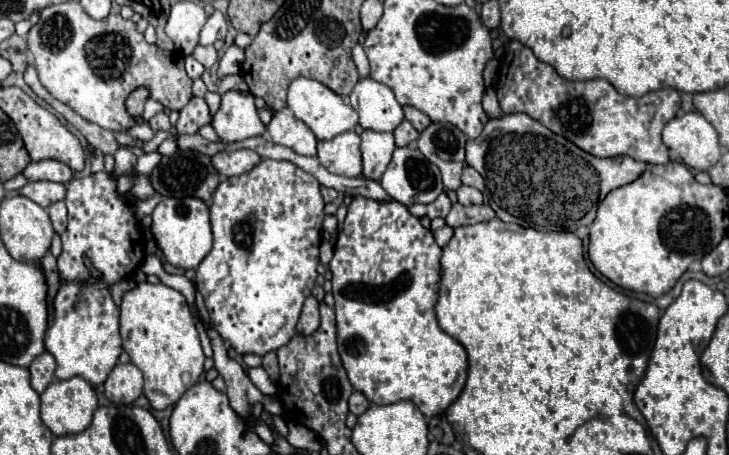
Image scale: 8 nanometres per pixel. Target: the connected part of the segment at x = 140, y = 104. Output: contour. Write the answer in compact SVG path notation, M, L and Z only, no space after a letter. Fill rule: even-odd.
M146 86L136 88L134 92L130 92L130 96L126 98L126 110L130 116L140 116L144 110L144 102L150 98L150 90Z

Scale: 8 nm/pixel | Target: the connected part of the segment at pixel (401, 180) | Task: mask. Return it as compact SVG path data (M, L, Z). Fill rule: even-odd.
M396 148L392 160L382 176L382 188L390 194L390 198L410 206L410 204L418 204L418 202L422 202L422 204L434 202L444 186L442 186L442 178L440 178L440 170L436 168L436 164L424 160L424 156L420 156L420 150Z

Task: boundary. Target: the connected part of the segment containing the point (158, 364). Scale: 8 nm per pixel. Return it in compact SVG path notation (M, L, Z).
M142 282L124 294L120 306L120 334L132 364L144 374L144 394L154 410L164 410L176 404L176 400L180 400L204 372L206 358L186 298L162 282Z

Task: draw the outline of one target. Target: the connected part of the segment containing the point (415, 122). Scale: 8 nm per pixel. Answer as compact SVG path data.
M404 106L404 116L406 116L406 120L408 120L418 132L422 132L422 130L430 124L428 116L424 116L420 110L416 110L416 108L412 108L412 106Z

